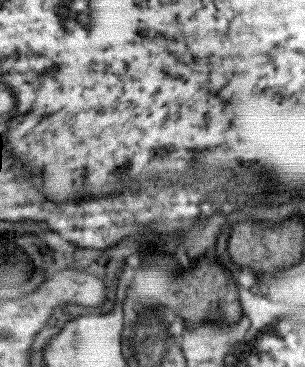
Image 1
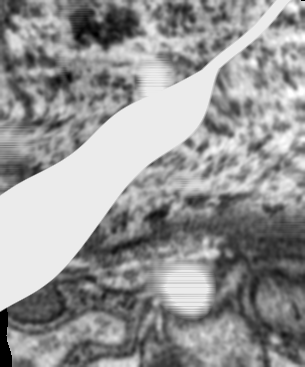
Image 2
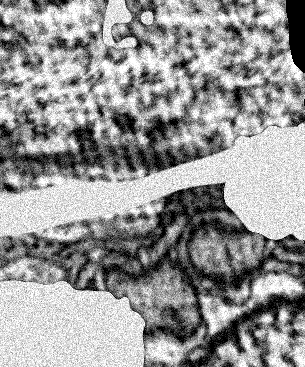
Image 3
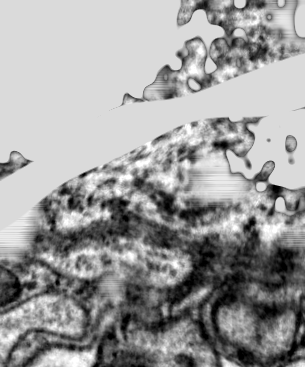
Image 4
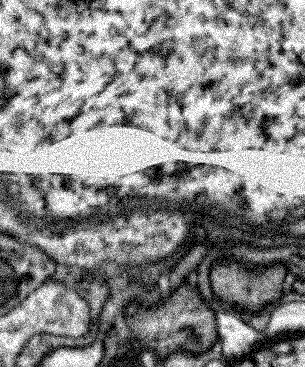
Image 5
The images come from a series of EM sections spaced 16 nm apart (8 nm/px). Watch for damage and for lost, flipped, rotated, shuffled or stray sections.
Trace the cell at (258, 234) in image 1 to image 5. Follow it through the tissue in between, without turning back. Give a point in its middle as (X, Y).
(245, 290)

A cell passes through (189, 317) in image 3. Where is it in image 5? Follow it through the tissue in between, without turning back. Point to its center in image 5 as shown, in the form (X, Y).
(183, 323)

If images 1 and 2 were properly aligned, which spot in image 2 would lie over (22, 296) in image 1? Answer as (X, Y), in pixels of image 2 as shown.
(45, 331)

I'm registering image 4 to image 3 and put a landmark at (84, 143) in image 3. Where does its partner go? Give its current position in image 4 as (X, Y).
(117, 212)

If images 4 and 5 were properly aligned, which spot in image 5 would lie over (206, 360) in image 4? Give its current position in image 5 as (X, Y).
(205, 320)

